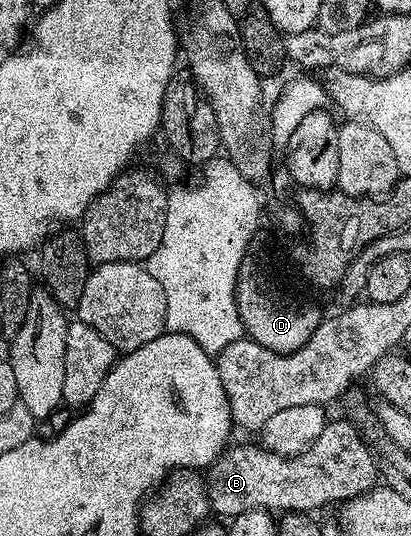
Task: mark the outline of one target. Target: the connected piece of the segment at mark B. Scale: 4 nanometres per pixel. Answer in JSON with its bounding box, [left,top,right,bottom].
[205,419,377,519]

